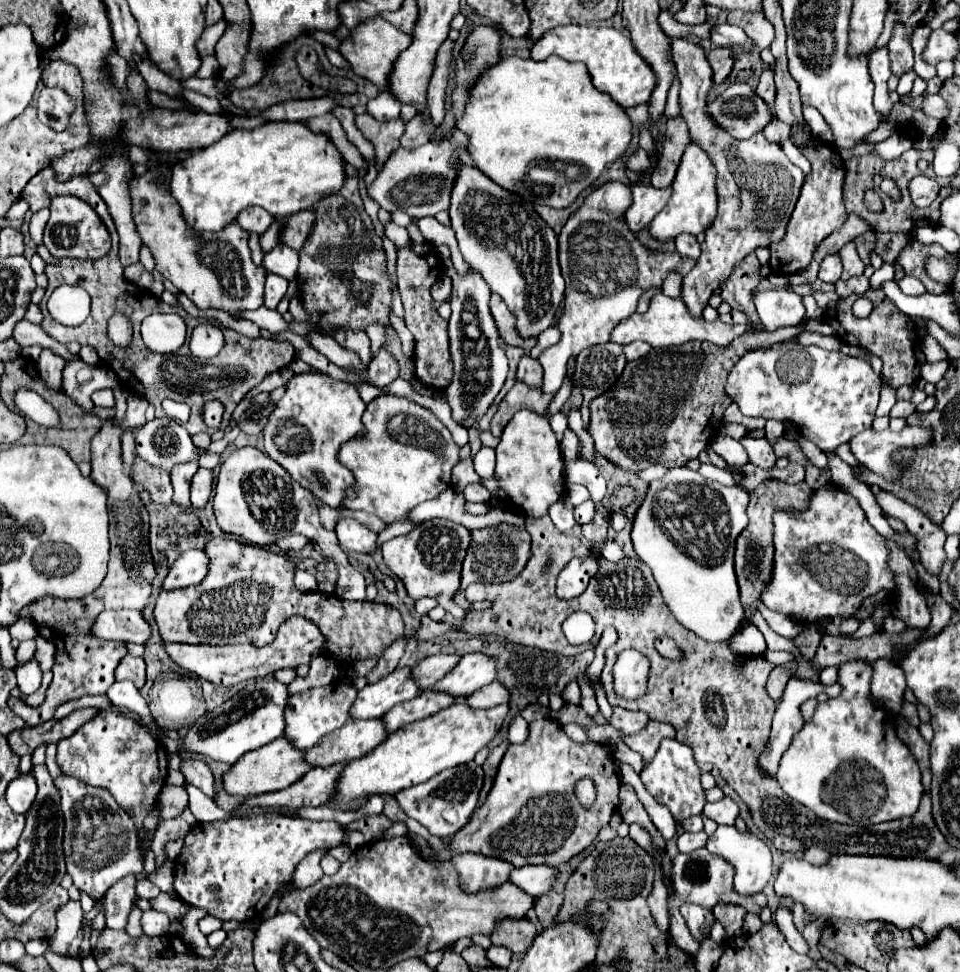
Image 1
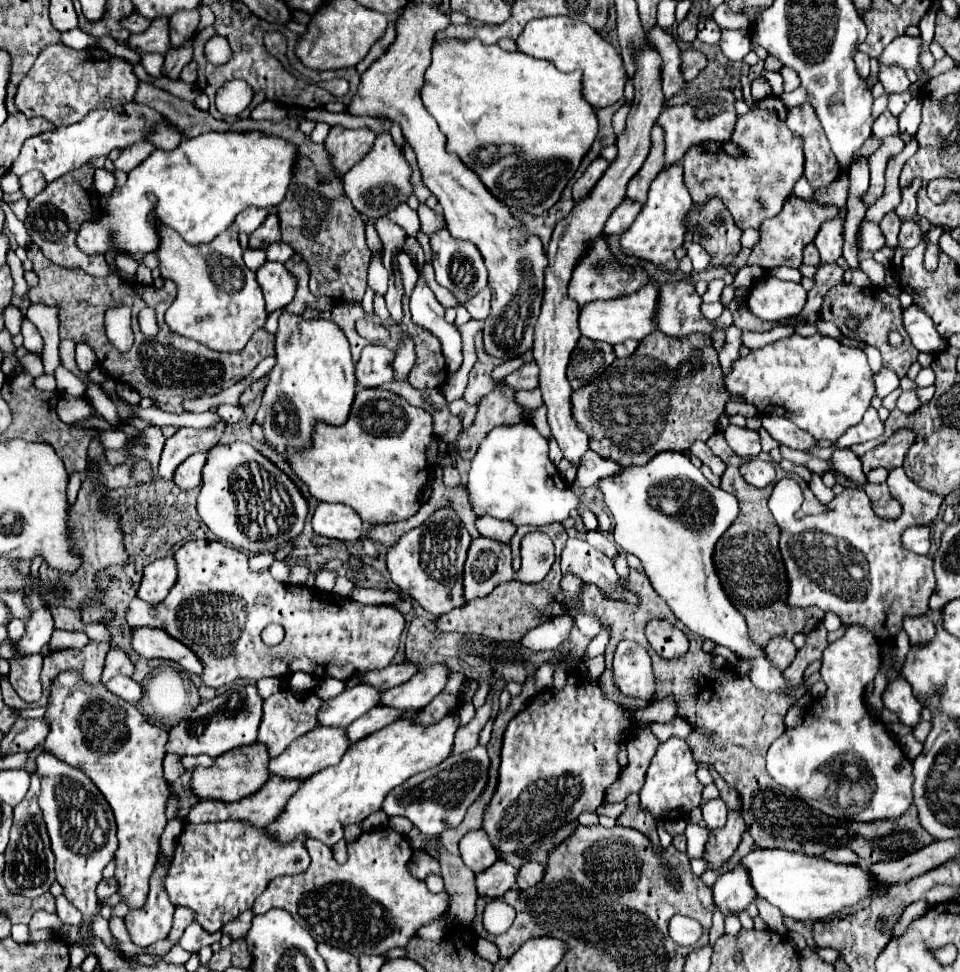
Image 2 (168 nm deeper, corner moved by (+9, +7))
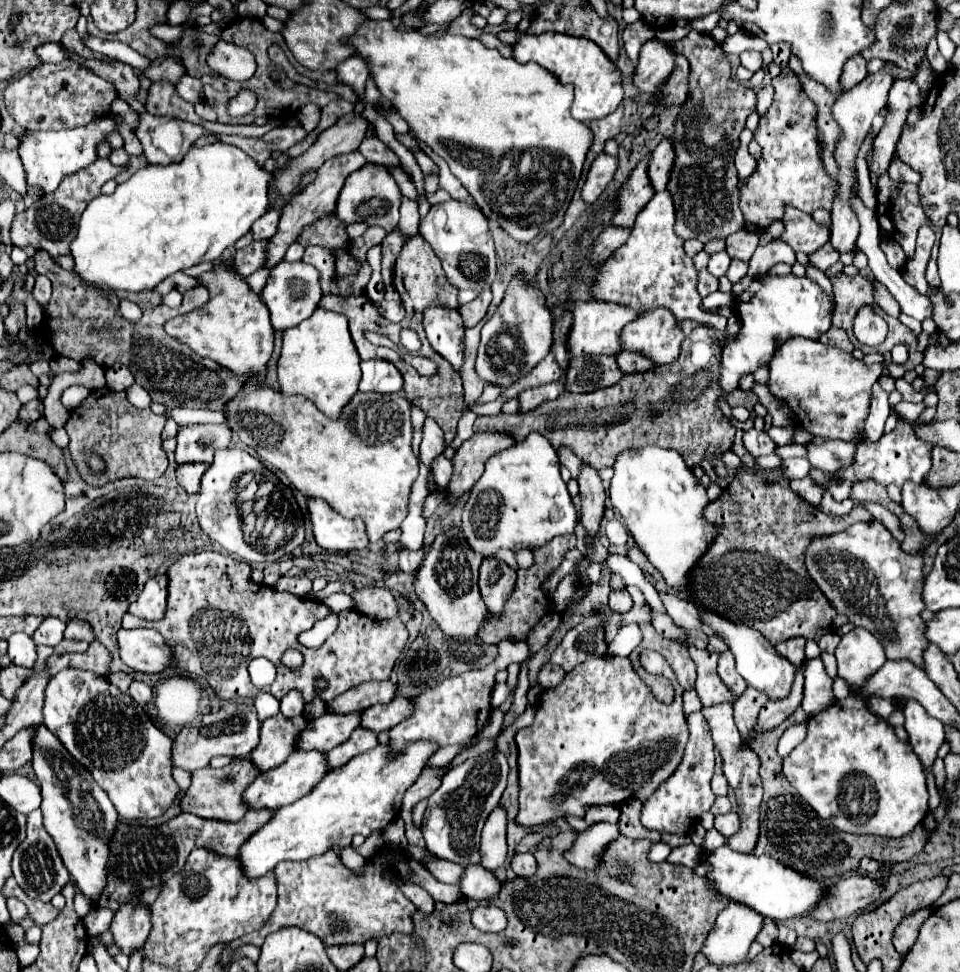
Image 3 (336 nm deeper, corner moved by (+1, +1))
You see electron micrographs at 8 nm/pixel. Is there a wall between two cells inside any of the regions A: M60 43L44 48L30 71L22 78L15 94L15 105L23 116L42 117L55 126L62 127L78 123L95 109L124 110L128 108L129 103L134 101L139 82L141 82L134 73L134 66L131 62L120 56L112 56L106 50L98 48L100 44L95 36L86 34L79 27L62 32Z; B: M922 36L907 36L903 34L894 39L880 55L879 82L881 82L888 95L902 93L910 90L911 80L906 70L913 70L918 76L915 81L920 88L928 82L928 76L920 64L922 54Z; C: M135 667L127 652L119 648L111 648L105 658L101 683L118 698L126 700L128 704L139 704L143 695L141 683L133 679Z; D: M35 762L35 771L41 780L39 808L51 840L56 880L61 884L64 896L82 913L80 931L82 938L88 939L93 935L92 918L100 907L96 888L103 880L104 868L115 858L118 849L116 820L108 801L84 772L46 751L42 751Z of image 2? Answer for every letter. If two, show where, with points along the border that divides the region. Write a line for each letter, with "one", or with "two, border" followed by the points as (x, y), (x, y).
A: two, border (61, 44), (83, 50), (91, 47), (97, 48)
B: two, border (880, 63), (895, 64), (905, 70)
C: two, border (132, 677), (122, 674), (113, 675), (103, 683)
D: one

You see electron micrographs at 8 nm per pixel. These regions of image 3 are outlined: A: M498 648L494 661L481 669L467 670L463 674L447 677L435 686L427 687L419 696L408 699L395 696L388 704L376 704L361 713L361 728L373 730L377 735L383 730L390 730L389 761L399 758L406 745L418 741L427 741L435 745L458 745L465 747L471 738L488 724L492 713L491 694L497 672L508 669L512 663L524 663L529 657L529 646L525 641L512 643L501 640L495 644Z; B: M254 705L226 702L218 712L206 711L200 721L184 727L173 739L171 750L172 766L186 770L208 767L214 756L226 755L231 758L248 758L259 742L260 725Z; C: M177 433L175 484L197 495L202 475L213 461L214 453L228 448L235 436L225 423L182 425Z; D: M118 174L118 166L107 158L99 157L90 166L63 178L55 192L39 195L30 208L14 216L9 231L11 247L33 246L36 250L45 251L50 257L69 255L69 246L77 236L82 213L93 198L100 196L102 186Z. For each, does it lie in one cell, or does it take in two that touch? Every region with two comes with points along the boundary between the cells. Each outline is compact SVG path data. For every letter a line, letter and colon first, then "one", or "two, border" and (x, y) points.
A: two, border (411, 699), (413, 706), (411, 714), (389, 729)
B: one
C: two, border (208, 464), (204, 462), (189, 462), (177, 465)
D: one

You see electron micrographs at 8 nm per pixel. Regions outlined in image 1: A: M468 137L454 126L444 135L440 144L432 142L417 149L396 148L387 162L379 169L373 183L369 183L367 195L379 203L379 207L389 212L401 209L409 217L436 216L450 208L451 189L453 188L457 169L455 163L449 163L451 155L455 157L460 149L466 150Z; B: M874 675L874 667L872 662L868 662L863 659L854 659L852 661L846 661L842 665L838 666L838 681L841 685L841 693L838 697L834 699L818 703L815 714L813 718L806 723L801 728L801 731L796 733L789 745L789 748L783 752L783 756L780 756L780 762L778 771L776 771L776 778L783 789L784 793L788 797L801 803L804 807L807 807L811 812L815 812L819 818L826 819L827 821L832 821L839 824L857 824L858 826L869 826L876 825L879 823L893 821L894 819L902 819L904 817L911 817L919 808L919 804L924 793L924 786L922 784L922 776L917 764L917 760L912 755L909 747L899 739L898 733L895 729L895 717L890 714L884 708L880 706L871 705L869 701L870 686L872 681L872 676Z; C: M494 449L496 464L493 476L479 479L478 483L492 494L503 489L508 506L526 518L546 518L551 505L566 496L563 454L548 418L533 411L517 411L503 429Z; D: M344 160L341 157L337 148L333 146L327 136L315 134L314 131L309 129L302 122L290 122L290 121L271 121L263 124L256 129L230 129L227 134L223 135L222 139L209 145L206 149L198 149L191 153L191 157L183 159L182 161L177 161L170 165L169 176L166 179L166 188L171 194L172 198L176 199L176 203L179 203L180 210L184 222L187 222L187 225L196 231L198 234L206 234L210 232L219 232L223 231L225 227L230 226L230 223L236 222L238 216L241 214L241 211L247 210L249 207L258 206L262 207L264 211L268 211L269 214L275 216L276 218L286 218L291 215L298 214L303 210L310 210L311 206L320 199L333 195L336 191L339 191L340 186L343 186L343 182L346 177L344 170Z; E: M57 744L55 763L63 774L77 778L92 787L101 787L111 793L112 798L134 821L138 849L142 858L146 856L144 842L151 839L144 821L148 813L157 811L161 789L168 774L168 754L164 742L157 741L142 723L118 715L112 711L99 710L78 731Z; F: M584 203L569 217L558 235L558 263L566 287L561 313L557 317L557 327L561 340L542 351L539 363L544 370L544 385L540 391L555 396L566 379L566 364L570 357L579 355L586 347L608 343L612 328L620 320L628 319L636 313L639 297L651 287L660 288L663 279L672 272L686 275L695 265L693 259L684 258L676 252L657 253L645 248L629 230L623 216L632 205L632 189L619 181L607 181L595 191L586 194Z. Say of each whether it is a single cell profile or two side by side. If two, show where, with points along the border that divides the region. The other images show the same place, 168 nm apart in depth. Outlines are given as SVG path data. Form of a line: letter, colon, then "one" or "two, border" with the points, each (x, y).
A: one
B: one
C: one
D: one
E: one
F: one

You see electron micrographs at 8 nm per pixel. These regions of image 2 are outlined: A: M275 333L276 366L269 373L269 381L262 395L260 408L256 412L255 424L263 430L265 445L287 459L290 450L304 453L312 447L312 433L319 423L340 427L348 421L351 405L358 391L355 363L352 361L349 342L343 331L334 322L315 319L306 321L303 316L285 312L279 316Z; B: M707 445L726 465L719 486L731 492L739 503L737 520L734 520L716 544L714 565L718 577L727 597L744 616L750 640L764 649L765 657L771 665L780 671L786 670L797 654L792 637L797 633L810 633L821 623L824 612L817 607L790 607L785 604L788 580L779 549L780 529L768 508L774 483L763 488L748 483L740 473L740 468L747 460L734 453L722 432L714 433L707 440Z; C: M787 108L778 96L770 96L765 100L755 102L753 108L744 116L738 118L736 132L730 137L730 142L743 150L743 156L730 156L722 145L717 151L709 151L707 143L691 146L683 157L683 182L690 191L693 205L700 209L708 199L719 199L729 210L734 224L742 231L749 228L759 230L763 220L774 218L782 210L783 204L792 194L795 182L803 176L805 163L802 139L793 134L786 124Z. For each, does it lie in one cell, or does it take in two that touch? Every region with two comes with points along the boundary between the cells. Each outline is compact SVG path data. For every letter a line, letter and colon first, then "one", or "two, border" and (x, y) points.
A: one
B: two, border (791, 639), (785, 636), (776, 636), (764, 649)
C: one

